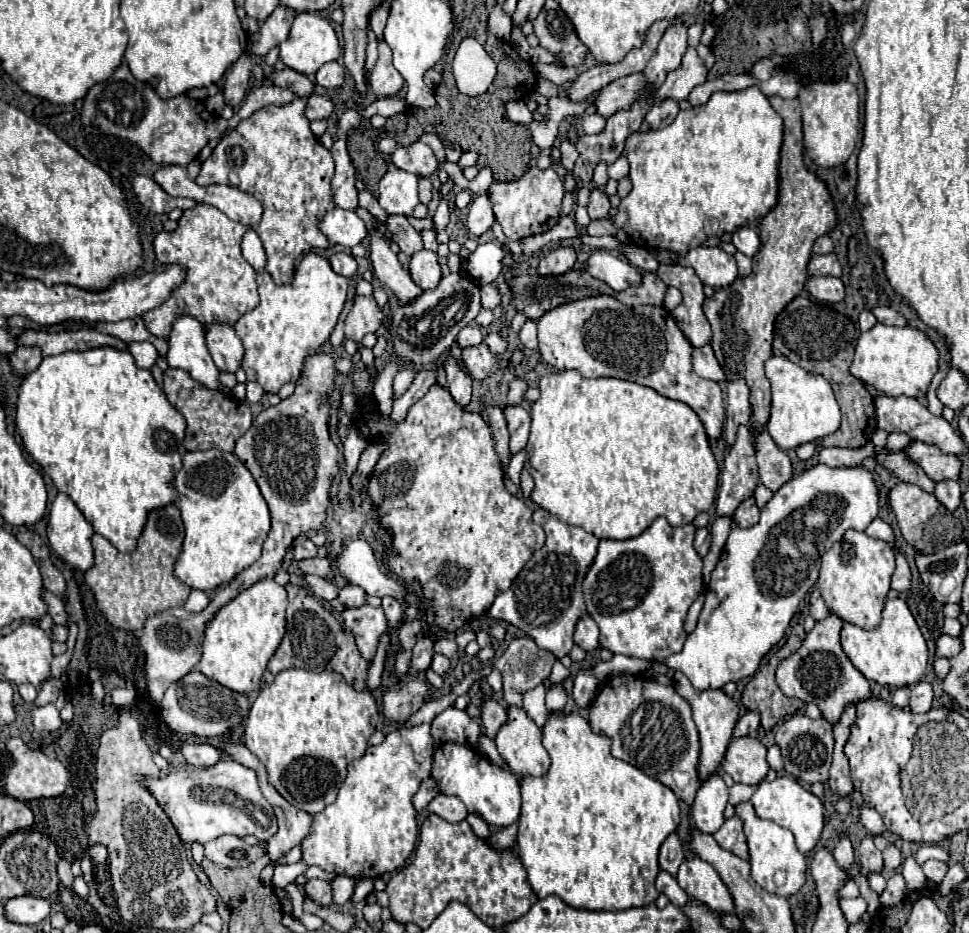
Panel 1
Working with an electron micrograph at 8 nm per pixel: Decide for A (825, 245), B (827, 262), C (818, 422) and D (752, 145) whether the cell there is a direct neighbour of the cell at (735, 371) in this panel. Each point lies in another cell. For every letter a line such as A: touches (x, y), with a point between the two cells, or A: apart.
A: touches (815, 240)
B: touches (806, 266)
C: touches (770, 390)
D: touches (779, 158)

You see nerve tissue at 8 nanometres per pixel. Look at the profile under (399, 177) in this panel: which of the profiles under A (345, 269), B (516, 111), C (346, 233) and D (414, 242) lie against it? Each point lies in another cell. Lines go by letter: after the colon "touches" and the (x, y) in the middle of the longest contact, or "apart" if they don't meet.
A: apart
B: apart
C: apart
D: touches (398, 214)

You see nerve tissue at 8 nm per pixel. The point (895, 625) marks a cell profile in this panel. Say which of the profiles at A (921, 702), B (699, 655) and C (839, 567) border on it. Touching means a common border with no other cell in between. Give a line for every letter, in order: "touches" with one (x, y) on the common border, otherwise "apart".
A: touches (916, 682)
B: apart
C: touches (871, 628)

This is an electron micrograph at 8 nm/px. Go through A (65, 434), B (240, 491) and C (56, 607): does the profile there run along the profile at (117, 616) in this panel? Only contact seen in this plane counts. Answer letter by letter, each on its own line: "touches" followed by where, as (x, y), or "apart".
A: touches (140, 533)
B: touches (180, 549)
C: apart

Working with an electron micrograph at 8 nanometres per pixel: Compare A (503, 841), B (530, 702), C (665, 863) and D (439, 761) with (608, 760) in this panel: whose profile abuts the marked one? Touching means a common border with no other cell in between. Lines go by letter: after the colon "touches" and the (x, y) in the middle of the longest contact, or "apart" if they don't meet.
A: touches (516, 836)
B: touches (546, 721)
C: touches (659, 850)
D: touches (521, 800)

